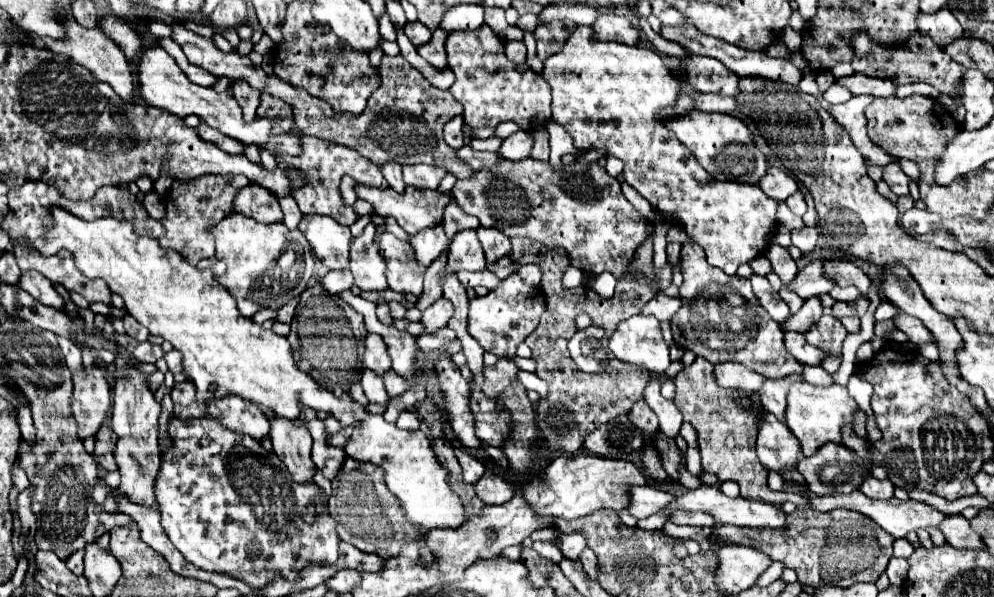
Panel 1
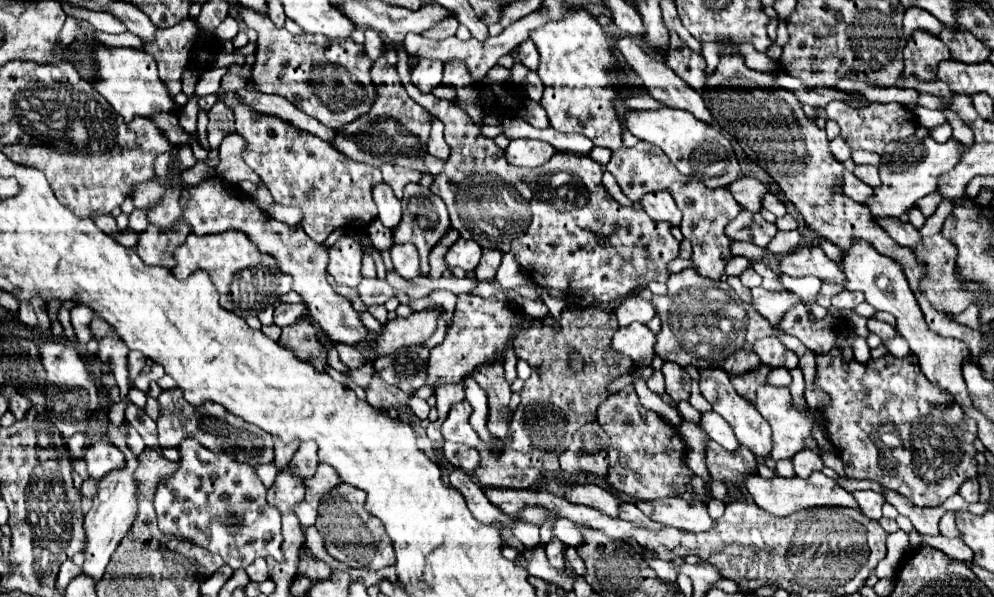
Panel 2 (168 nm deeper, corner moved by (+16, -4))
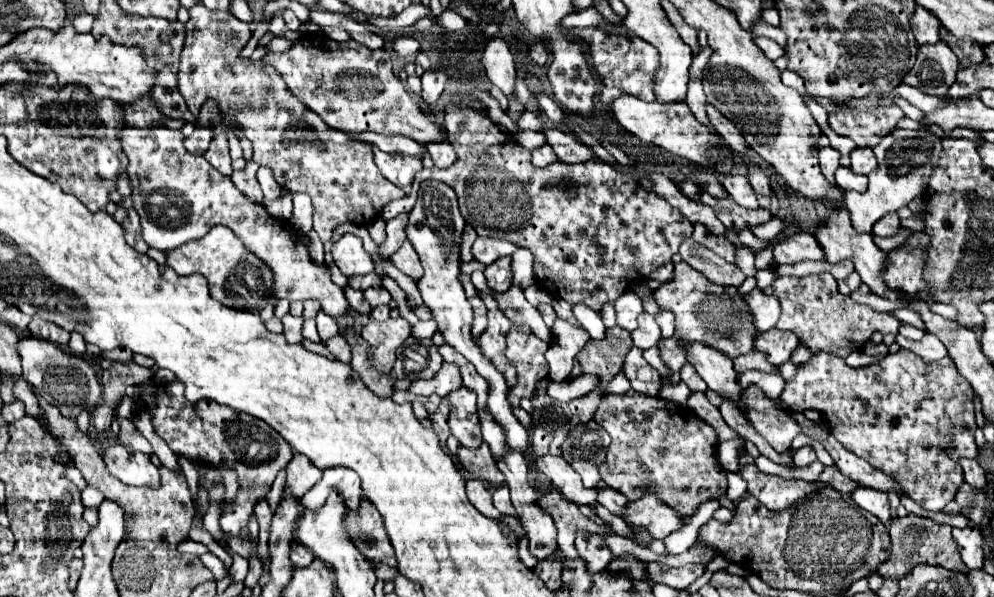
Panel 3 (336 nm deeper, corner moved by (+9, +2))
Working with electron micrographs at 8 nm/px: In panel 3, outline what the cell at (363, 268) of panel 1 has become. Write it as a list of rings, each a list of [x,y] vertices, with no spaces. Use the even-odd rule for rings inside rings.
[[[345,234],[341,236],[333,248],[331,254],[335,258],[335,264],[339,266],[341,274],[355,276],[355,274],[369,274],[375,270],[373,260],[369,258],[369,254],[363,250],[361,238],[355,234]]]

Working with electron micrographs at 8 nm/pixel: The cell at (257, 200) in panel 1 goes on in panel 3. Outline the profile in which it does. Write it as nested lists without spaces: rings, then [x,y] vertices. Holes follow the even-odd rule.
[[[125,128],[121,134],[121,144],[123,144],[123,152],[129,158],[129,166],[127,166],[127,174],[131,178],[131,186],[133,186],[133,206],[141,216],[141,226],[143,226],[143,238],[151,248],[157,250],[173,250],[189,240],[199,240],[203,238],[213,226],[223,224],[229,226],[235,234],[239,234],[239,238],[243,240],[243,244],[247,246],[247,250],[251,250],[253,254],[257,254],[263,262],[269,264],[269,268],[275,274],[275,284],[273,284],[273,296],[275,298],[287,298],[287,300],[309,300],[315,298],[321,302],[321,308],[325,314],[329,314],[331,318],[339,320],[343,316],[347,316],[349,312],[349,302],[345,298],[343,288],[339,288],[337,284],[333,284],[331,280],[331,272],[325,264],[315,264],[307,252],[307,246],[297,246],[299,242],[299,234],[291,228],[273,220],[265,208],[257,202],[251,202],[245,194],[241,194],[235,184],[231,182],[229,176],[223,176],[219,170],[215,170],[203,156],[195,156],[191,154],[185,146],[183,140],[185,136],[181,134],[181,130],[171,130],[171,128]]]

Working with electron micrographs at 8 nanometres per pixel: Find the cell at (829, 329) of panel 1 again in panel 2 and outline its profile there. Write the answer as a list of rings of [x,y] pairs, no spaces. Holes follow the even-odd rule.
[[[832,348],[828,356],[816,356],[814,388],[822,390],[830,398],[822,412],[824,428],[834,450],[844,462],[846,476],[874,480],[884,488],[900,492],[920,508],[944,504],[952,494],[958,492],[964,480],[978,476],[978,462],[974,460],[976,448],[972,444],[976,438],[976,422],[962,412],[952,394],[942,392],[922,374],[914,354],[904,358],[882,356],[862,366],[856,360],[844,362],[840,348]]]

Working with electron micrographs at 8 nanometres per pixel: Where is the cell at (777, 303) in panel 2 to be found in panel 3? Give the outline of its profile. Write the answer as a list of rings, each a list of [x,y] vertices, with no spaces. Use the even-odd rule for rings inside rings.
[[[753,288],[749,294],[745,294],[745,300],[749,304],[751,314],[755,316],[755,326],[759,332],[775,328],[775,322],[779,320],[779,300],[775,296],[769,296],[763,290]]]

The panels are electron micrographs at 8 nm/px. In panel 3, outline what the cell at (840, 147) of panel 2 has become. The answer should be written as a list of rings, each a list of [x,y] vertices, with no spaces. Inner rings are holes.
[[[831,146],[821,148],[821,152],[819,152],[819,164],[821,164],[821,170],[823,170],[823,174],[827,176],[829,182],[835,182],[833,174],[835,174],[835,170],[839,168],[839,158],[841,158],[839,150],[835,150],[835,148],[831,148]]]

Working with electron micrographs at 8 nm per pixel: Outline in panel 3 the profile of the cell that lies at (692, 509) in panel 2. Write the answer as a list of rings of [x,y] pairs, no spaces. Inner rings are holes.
[[[645,494],[643,498],[629,502],[623,518],[627,524],[645,526],[659,540],[675,530],[681,530],[687,524],[687,518],[679,518],[679,514],[675,514],[671,506],[663,506],[655,494]]]

